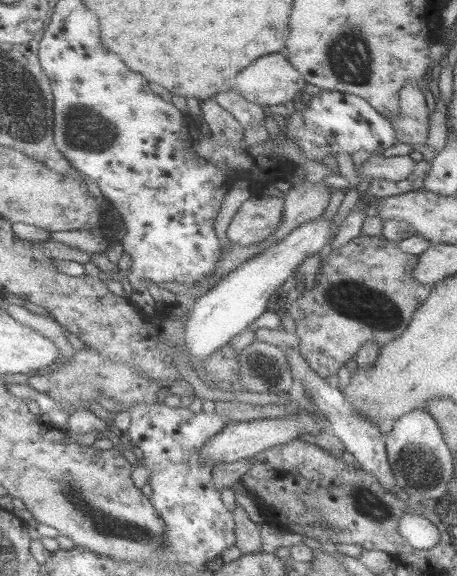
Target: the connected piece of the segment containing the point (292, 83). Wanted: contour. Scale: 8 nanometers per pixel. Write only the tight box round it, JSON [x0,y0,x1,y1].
[237,53,306,106]

